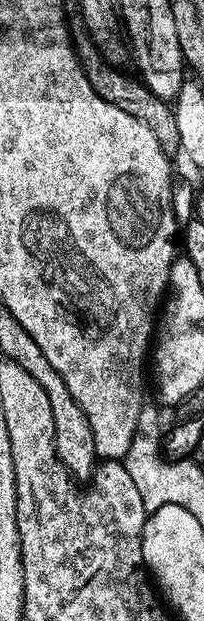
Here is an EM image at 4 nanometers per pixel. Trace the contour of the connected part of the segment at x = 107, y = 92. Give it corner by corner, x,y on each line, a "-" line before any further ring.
79,16
72,17
67,25
70,29
71,45
77,53
77,58
84,68
88,83
91,84
91,88
94,88
95,94
103,97
103,100
107,100
108,103
115,104
117,108
121,108
131,117
142,118
144,123
147,124
147,128
154,133
159,148
163,150
165,155
170,158
174,157
180,151
180,136
172,105
162,98
155,97
138,79
134,78
133,80
125,73
103,62
100,49
93,38
90,37
85,22

